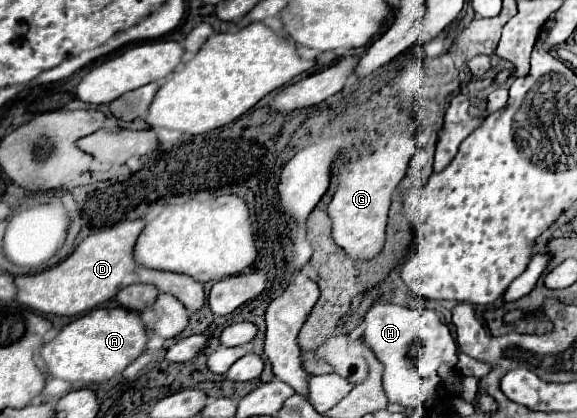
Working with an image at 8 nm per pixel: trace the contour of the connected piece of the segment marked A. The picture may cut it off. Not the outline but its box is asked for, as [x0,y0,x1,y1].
[41,308,147,384]

